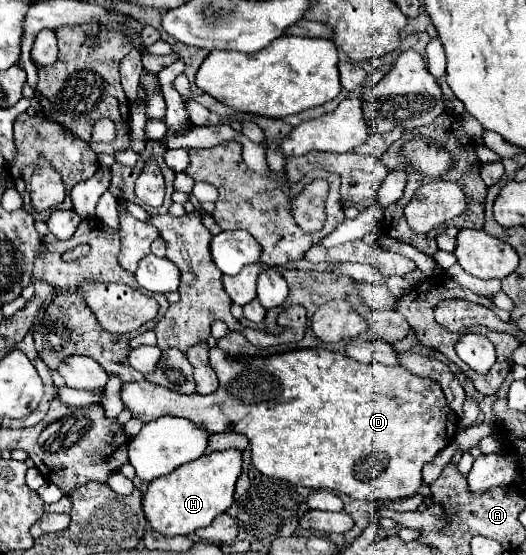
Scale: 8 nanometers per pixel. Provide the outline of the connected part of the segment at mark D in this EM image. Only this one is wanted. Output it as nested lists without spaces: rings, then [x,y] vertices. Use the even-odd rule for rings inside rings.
[[[212,348],[210,350],[210,362],[222,362],[222,382],[220,388],[210,394],[210,396],[202,396],[202,394],[192,394],[192,396],[184,396],[184,394],[176,394],[164,386],[152,384],[148,380],[144,382],[132,382],[132,384],[124,384],[122,386],[122,402],[132,410],[132,416],[150,422],[156,420],[160,416],[180,416],[186,418],[198,426],[202,426],[204,430],[208,430],[208,434],[214,432],[240,432],[244,436],[248,436],[250,444],[252,444],[252,464],[256,470],[260,470],[264,476],[270,478],[278,478],[278,480],[288,480],[292,484],[298,486],[306,486],[306,488],[314,488],[314,490],[334,490],[334,492],[342,492],[350,498],[356,500],[366,500],[366,502],[378,502],[378,500],[396,500],[396,498],[410,498],[418,492],[420,484],[422,484],[422,466],[432,462],[434,456],[446,448],[458,430],[458,416],[448,408],[444,392],[440,388],[440,384],[436,380],[426,380],[414,374],[408,374],[408,370],[404,370],[402,366],[384,366],[384,364],[360,364],[360,362],[352,362],[350,358],[344,358],[344,354],[338,352],[328,352],[328,350],[292,350],[286,354],[276,354],[276,356],[268,356],[268,358],[238,358],[238,360],[230,360],[220,348]]]

